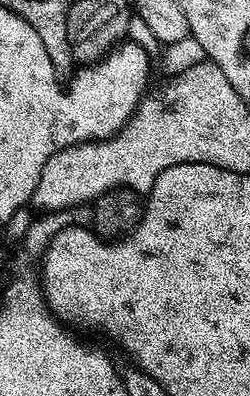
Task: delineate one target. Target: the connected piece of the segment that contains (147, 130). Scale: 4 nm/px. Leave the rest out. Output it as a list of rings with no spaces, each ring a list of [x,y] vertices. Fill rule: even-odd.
[[[201,65],[175,74],[170,84],[158,96],[147,94],[138,104],[130,120],[117,135],[67,145],[40,169],[40,181],[32,200],[39,212],[62,210],[89,204],[115,187],[148,193],[154,178],[172,165],[189,159],[210,159],[210,107],[218,103],[222,111],[230,111],[226,103],[234,103],[234,90],[220,68]]]

